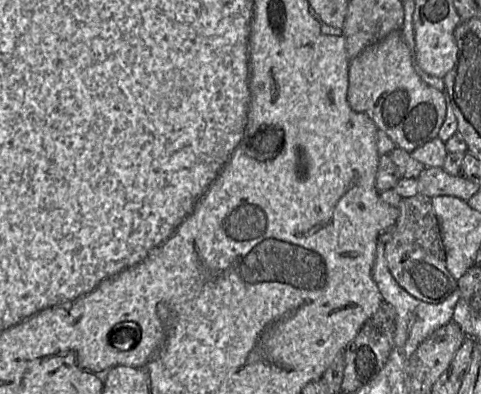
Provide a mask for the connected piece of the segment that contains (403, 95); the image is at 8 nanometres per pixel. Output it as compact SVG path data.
M401 30L393 31L369 45L349 67L348 101L353 110L365 114L394 144L411 153L436 139L447 112L444 92L426 84L416 73L414 59Z

